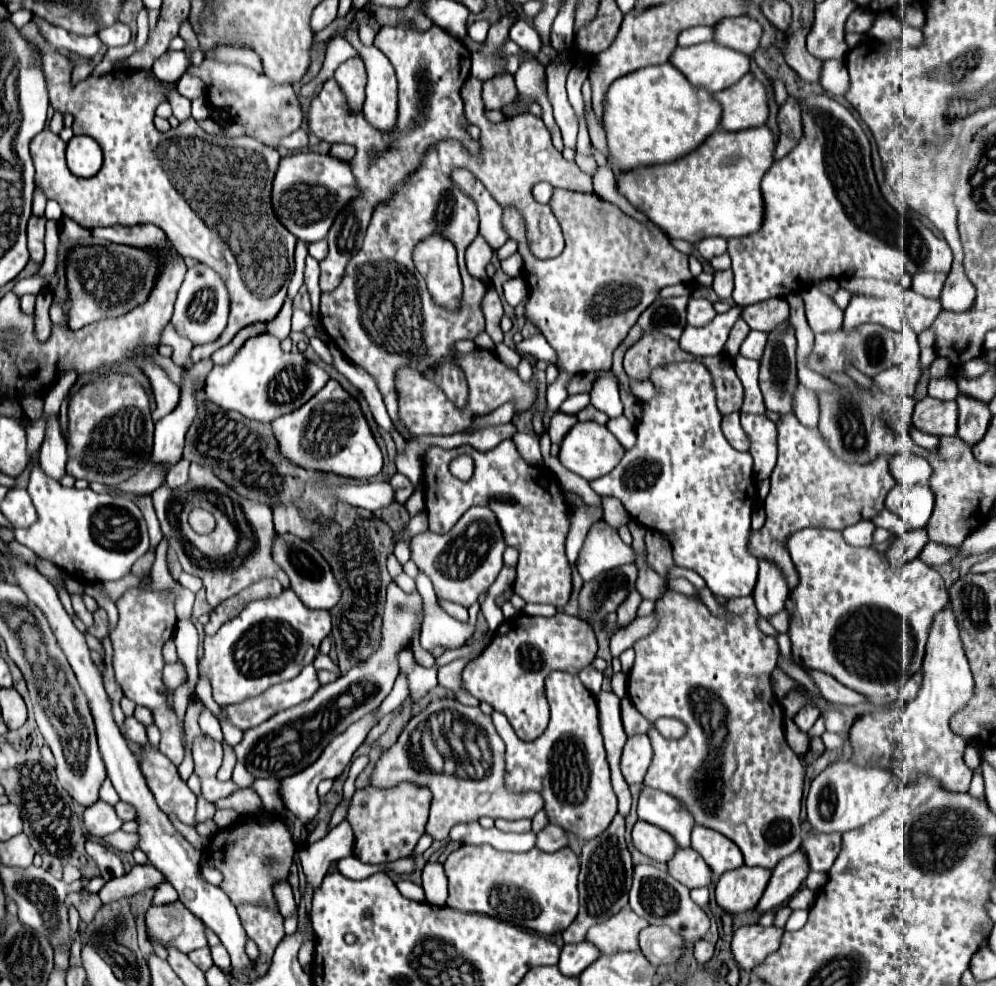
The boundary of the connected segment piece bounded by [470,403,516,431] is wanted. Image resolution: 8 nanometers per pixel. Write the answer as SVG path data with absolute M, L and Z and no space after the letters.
M504 403L502 407L498 407L496 411L492 411L488 417L478 417L474 419L474 427L470 427L470 431L476 431L484 425L498 425L498 423L510 423L514 419L514 403Z

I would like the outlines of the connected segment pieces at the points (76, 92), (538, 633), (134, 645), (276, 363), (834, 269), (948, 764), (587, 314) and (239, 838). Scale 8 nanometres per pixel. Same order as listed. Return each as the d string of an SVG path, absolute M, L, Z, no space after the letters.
M32 21L26 23L26 25L20 29L20 33L24 35L26 41L30 41L30 43L34 43L34 45L38 47L38 53L40 53L40 59L42 59L42 73L44 73L44 77L46 77L46 87L48 87L48 95L50 95L52 107L54 107L56 111L62 111L62 113L72 113L72 115L74 115L74 131L76 131L76 133L82 133L82 135L94 137L94 139L100 143L102 151L104 151L104 165L102 165L102 169L100 169L94 177L82 179L82 177L76 177L76 175L68 173L66 161L64 161L64 157L60 157L60 153L58 153L58 155L50 155L50 145L48 145L48 153L44 153L44 147L36 147L36 149L34 149L36 155L38 155L40 149L42 149L42 151L40 151L40 157L38 157L38 159L32 159L32 161L34 161L34 167L36 167L36 177L34 177L34 181L36 181L36 187L42 189L42 193L46 195L46 199L56 199L56 201L60 203L60 207L62 207L62 213L64 213L66 217L74 219L78 225L82 225L82 227L86 227L86 229L108 227L108 225L152 223L152 225L160 227L160 229L168 235L168 239L174 243L176 251L178 251L182 257L192 257L192 259L196 259L196 261L200 261L200 263L212 267L212 269L220 275L220 279L226 283L226 289L228 289L230 299L232 299L232 309L230 309L228 325L226 325L224 333L222 333L214 343L208 343L208 345L202 345L202 347L194 347L194 349L192 349L192 353L190 353L190 361L192 361L192 363L198 363L198 361L202 361L202 359L208 359L216 349L220 349L220 347L224 347L226 343L230 343L232 337L234 337L242 327L246 327L248 323L258 323L258 321L270 321L270 319L274 319L274 317L278 315L278 311L282 309L282 305L284 305L286 291L288 291L288 283L290 283L290 277L292 277L292 273L294 273L294 243L290 241L290 233L288 233L286 227L278 221L278 217L276 217L276 213L274 213L274 207L272 207L272 183L274 183L274 175L276 175L276 169L278 169L278 163L280 163L278 151L276 151L274 147L268 147L268 145L260 143L258 139L252 139L252 137L236 137L236 139L212 137L212 135L204 133L204 131L198 127L198 123L196 123L194 119L184 121L180 127L170 129L168 133L160 133L160 131L154 127L154 116L158 103L164 101L166 95L164 95L164 87L158 85L154 79L146 79L146 77L142 75L142 71L124 69L124 71L112 71L110 75L102 75L102 79L90 79L90 77L88 77L88 79L80 81L76 87L70 87L70 73L72 73L70 61L68 61L64 55L56 53L56 51L44 41L44 37L40 35L38 27L36 27Z
M562 611L554 617L530 617L522 613L506 619L496 629L486 651L464 667L464 687L476 699L490 703L496 711L504 713L520 739L532 741L540 737L548 725L544 679L554 669L564 669L576 675L594 661L596 649L596 635L592 627L578 617Z
M144 581L138 587L128 589L118 601L116 607L120 611L120 619L116 629L110 633L112 647L114 647L114 673L116 681L120 683L124 695L132 699L138 705L148 707L154 711L154 723L162 731L162 741L160 741L160 751L174 763L180 765L184 757L182 749L182 725L178 721L178 715L174 711L174 691L170 691L162 683L162 669L164 669L164 657L162 657L162 645L166 639L174 635L176 627L176 613L174 613L174 591L172 599L166 597L164 591L144 591L142 587L150 583Z
M262 333L248 339L232 363L214 367L206 379L204 391L208 399L222 409L232 409L254 421L266 423L302 407L328 379L330 375L316 363L310 363L300 351L282 353L280 341L270 333Z
M810 95L800 101L804 119L804 137L786 155L776 161L762 179L762 193L766 203L766 223L760 231L748 237L728 241L728 255L734 271L736 305L754 305L772 297L788 297L790 293L804 293L816 281L826 277L876 277L880 279L880 247L886 243L906 251L910 261L904 265L913 277L917 271L950 271L952 251L944 239L938 239L920 219L900 217L882 197L874 177L870 141L854 115L826 95Z
M950 609L940 611L938 619L934 619L934 627L930 629L926 645L922 677L922 687L916 699L886 711L866 713L856 719L850 729L850 743L854 749L852 761L860 767L878 767L890 771L904 785L914 783L920 775L930 775L942 785L942 789L966 793L972 781L972 769L968 769L962 759L966 741L952 733L950 719L962 707L966 707L974 695L974 679L958 637L958 625L954 623Z
M554 189L550 207L560 221L566 247L554 259L538 259L530 253L526 239L526 221L516 207L504 207L504 227L510 239L518 241L518 251L524 257L524 277L530 287L526 303L526 319L546 337L550 347L558 355L558 367L568 375L610 371L612 353L618 343L628 335L630 327L638 321L640 313L652 305L660 289L666 285L692 283L694 277L688 269L688 255L674 249L668 237L654 223L640 223L624 215L618 207L600 199L594 193L574 193L566 189Z
M248 817L250 823L246 823L246 827L234 827L234 831L220 831L216 833L216 837L210 841L208 847L208 855L216 859L216 869L222 871L224 881L220 885L220 889L230 897L230 901L234 905L238 903L266 903L268 907L274 907L274 897L270 895L270 883L274 883L274 879L278 875L288 875L290 865L292 865L292 855L296 851L294 841L290 831L286 829L284 823L256 823L254 817Z

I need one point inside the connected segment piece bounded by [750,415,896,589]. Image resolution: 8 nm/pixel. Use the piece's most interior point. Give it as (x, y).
(809, 488)

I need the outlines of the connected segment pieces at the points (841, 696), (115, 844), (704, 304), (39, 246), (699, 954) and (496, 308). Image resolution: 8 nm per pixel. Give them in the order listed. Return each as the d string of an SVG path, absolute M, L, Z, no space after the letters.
M808 671L808 675L812 677L812 681L816 683L820 695L830 701L830 703L840 703L840 705L858 705L864 703L866 699L862 699L862 695L858 695L856 691L844 687L842 683L838 683L832 675L822 673L822 671Z
M116 831L114 835L108 835L102 841L108 843L110 849L118 849L118 851L134 851L140 845L140 839L136 833L124 833L124 831Z
M690 299L688 303L688 325L692 327L704 327L708 325L718 313L714 311L714 305L708 299Z
M30 217L28 221L28 251L32 263L44 261L44 223L46 219Z
M706 939L696 941L696 945L694 945L694 957L696 957L698 965L706 965L712 959L712 955L714 955L714 943L710 943Z
M492 285L486 289L486 295L484 295L480 307L482 307L482 313L486 317L486 333L492 337L495 345L501 343L504 339L504 333L500 329L500 317L504 311L502 311L502 301Z

